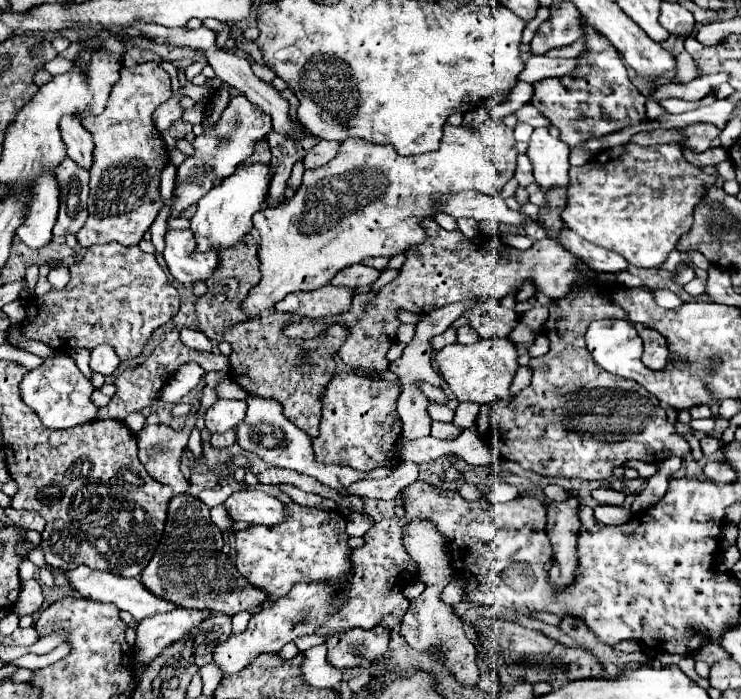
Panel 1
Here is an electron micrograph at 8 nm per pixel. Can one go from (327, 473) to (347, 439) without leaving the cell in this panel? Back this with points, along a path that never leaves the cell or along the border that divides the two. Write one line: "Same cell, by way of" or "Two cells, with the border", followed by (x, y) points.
Two cells, with the border (312, 439), (312, 447), (317, 462), (350, 466), (359, 472), (372, 471), (391, 464), (399, 458)

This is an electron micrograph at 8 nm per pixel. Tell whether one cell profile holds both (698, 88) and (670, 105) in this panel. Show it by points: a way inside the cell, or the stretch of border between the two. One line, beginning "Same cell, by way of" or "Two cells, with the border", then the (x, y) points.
Two cells, with the border (659, 101), (669, 98), (676, 98), (697, 103)

